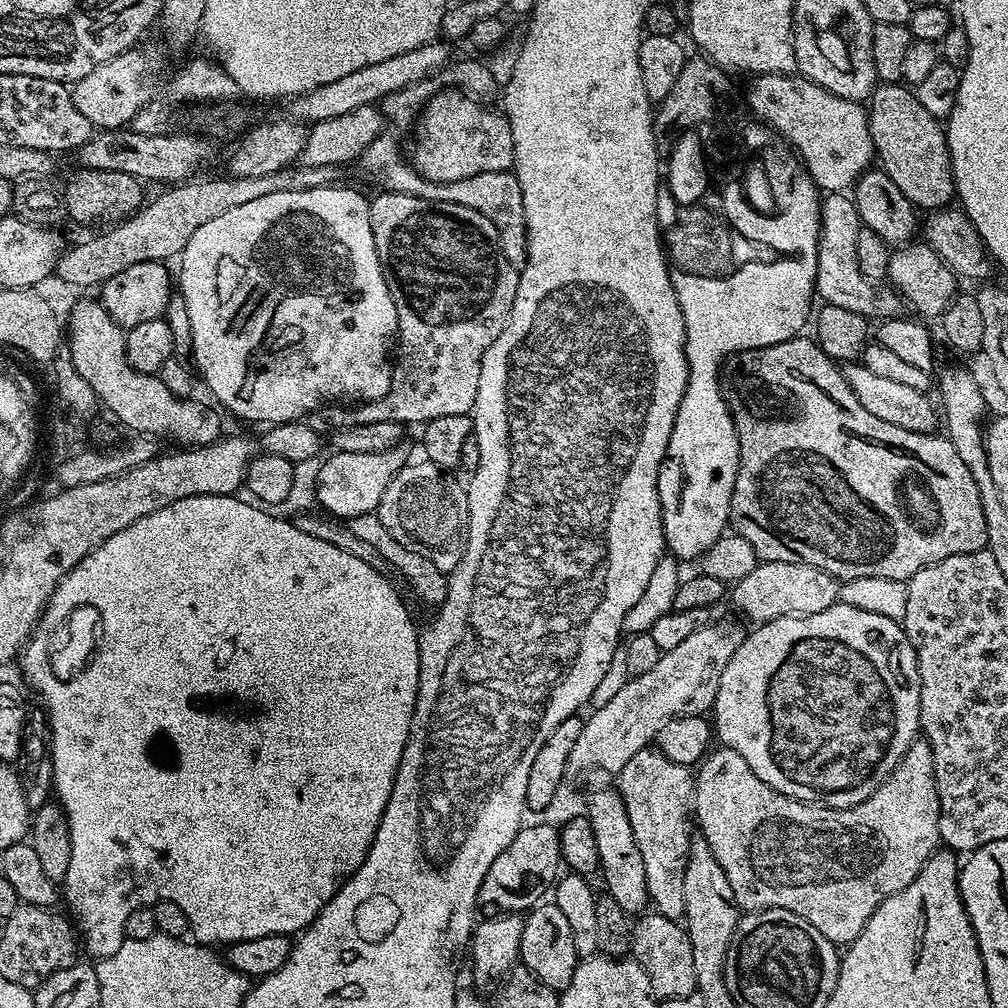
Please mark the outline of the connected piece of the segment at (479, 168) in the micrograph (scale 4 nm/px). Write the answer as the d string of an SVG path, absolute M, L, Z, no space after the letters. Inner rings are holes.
M445 90L429 97L424 104L416 126L416 145L412 148L410 163L425 180L430 182L456 182L470 178L474 174L506 172L512 168L514 158L514 138L510 134L508 117L503 111L485 106L460 90Z

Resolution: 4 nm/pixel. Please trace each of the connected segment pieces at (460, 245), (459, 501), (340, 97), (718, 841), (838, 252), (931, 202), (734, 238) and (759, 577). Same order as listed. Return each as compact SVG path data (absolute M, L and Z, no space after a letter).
M381 191L380 196L372 196L368 209L370 210L370 230L374 234L374 246L376 247L376 253L378 254L378 262L382 266L382 274L386 278L386 286L390 290L390 298L394 298L394 310L398 310L398 330L396 335L398 337L398 351L394 356L394 363L392 365L392 381L390 382L390 390L382 398L377 400L366 400L363 402L353 403L351 406L321 406L315 408L314 411L309 412L306 417L306 422L310 426L310 430L321 434L331 434L336 431L340 431L346 426L366 426L366 422L398 422L405 426L411 426L411 424L417 424L417 426L423 426L428 423L429 420L434 418L442 418L445 414L462 414L463 416L469 415L474 406L474 402L478 398L478 378L482 374L482 358L486 354L486 350L494 342L494 338L498 338L498 334L502 334L502 330L506 326L508 321L508 315L510 310L514 306L514 294L518 294L518 282L520 281L520 273L512 263L510 263L505 257L503 252L500 251L497 241L494 239L496 236L496 227L494 222L490 222L490 218L486 218L486 214L478 214L478 210L470 210L470 206L458 206L454 202L438 202L437 200L427 200L426 198L418 198L417 196L411 196L410 194L394 194L393 192Z
M408 462L386 486L381 502L375 510L376 517L390 530L390 535L397 542L402 542L406 550L414 550L414 554L422 554L422 558L430 558L438 570L452 573L460 565L464 557L464 547L468 545L468 493L463 483L455 480L437 464Z
M444 42L418 46L418 50L406 50L406 54L386 58L386 62L374 62L374 66L354 70L354 74L346 74L346 78L338 78L338 82L326 82L326 86L318 86L314 90L295 97L291 101L291 115L301 122L314 125L319 120L350 114L350 110L358 110L358 106L379 105L384 97L406 86L414 86L445 67L449 63L447 47L449 48L449 45Z
M917 738L906 750L898 766L862 802L852 808L827 808L807 800L795 800L776 792L746 766L746 758L723 746L709 751L694 776L694 820L699 835L726 870L734 890L737 908L744 912L761 912L767 908L785 908L810 922L818 934L837 946L847 946L870 922L870 914L886 898L906 890L918 870L941 847L938 830L940 803L934 778L934 754L924 738Z
M833 192L825 195L823 199L824 201L819 201L818 204L820 241L816 255L815 295L819 299L821 296L824 304L842 306L845 310L854 310L854 314L862 314L869 318L891 318L901 315L900 293L891 286L881 286L879 283L867 280L862 270L858 270L857 239L858 230L862 225L855 199L842 192Z
M900 82L894 84L881 83L873 88L866 107L872 147L879 163L880 160L882 162L880 164L881 169L917 209L929 212L947 207L955 199L955 184L945 125L937 120L934 114L930 114L930 110L922 107L922 102L918 102L915 91L911 87Z
M709 190L692 205L683 205L672 197L672 220L660 224L664 254L668 258L670 276L701 276L706 280L729 277L747 267L763 266L791 262L795 258L794 250L776 248L768 240L756 240L748 236L728 212L728 195L723 190Z
M794 562L757 563L746 578L735 581L730 588L732 604L753 625L759 626L783 616L809 616L826 610L840 599L841 581L824 568Z

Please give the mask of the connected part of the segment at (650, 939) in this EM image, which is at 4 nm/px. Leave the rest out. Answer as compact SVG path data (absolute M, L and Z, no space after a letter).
M655 910L641 915L632 925L631 955L646 970L652 995L657 1001L682 998L696 991L694 954L690 954L690 938L677 921L666 918Z

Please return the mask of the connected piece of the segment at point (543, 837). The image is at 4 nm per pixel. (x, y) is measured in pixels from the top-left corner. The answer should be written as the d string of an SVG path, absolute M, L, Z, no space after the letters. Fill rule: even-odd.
M530 824L521 827L514 842L503 848L494 862L490 862L490 870L486 870L486 878L482 878L482 886L476 895L481 909L492 908L488 910L500 914L524 914L541 903L547 897L544 895L547 892L549 895L555 885L562 868L557 825Z

